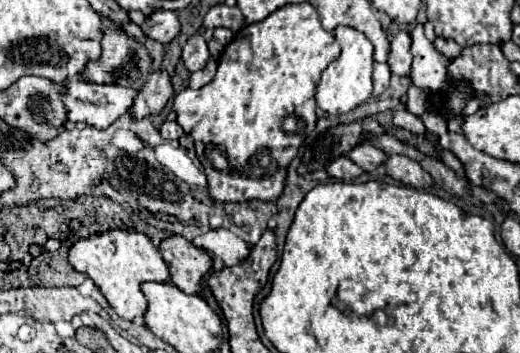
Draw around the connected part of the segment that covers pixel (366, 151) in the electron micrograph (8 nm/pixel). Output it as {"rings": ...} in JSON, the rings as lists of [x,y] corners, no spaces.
{"rings":[[[368,141],[356,145],[356,147],[348,153],[348,157],[350,157],[358,167],[362,167],[364,171],[374,171],[374,169],[380,167],[380,165],[384,163],[384,159],[386,159],[386,155],[384,155],[378,147],[374,147],[372,143],[368,143]]]}

